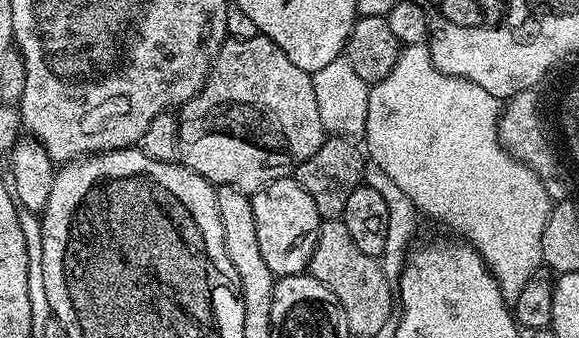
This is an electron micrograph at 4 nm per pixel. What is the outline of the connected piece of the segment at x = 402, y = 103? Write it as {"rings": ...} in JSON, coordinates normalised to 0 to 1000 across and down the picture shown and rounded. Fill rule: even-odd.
{"rings":[[[737,127],[708,130],[693,139],[687,183],[680,183],[680,207],[674,207],[674,219],[667,219],[667,231],[660,231],[649,249],[641,251],[636,275],[639,278],[639,314],[632,314],[632,385],[625,414],[632,429],[632,450],[639,464],[641,482],[668,503],[682,503],[680,497],[732,497],[732,547],[727,550],[725,568],[739,589],[741,609],[753,615],[755,633],[763,648],[775,651],[784,672],[796,675],[801,683],[796,686],[800,707],[826,740],[826,751],[836,766],[836,778],[841,781],[850,805],[850,820],[860,834],[870,885],[879,893],[889,893],[895,870],[902,870],[902,846],[908,846],[908,834],[915,834],[921,811],[934,802],[936,680],[943,680],[943,645],[953,630],[957,592],[946,565],[945,544],[933,530],[926,506],[919,497],[910,497],[896,473],[888,470],[864,426],[857,376],[864,358],[865,299],[853,278],[846,278],[841,266],[832,266],[832,254],[826,254],[805,231],[772,225],[758,213],[750,195]]]}

